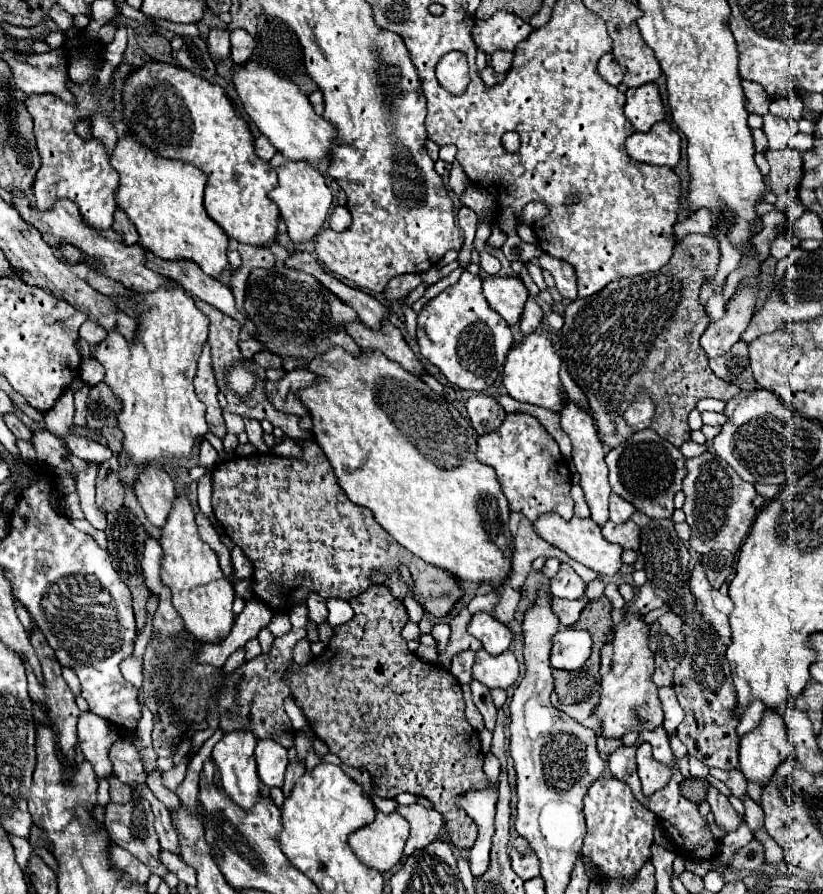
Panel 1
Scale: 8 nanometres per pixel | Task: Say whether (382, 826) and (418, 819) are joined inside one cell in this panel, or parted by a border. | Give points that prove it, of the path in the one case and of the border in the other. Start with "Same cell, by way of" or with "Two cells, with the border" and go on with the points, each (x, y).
Two cells, with the border (397, 812), (399, 812), (409, 822), (410, 825), (410, 835), (407, 839), (404, 848), (404, 856)

